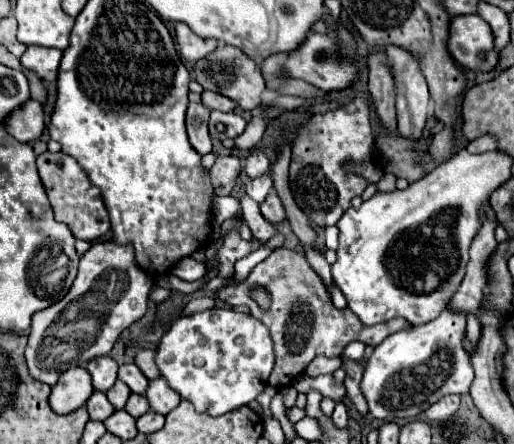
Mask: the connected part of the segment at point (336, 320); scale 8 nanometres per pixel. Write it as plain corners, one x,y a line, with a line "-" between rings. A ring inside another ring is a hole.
284,247
274,249
264,261
260,261
250,271
246,281
236,281
234,277
228,279
228,285
224,285
216,291
216,299
230,307
244,303
250,309
252,317
260,319
268,327
272,343
274,343
274,355
276,355
274,369
268,379
268,383
272,387
286,387
288,379
294,379
300,373
304,373
308,363
316,355
340,357
344,347
352,341
362,341
362,343
374,347
376,343
382,343
388,335
412,327
406,319
390,319
386,323
368,327
368,325
360,323
360,319
356,319
356,315
352,315
352,311
348,311
348,309
338,311
332,305
322,279
308,267
304,253
290,251
-
250,285
268,287
268,291
272,295
272,305
268,311
260,311
260,307
248,297

